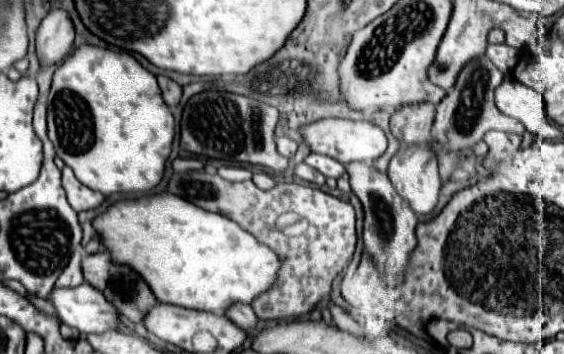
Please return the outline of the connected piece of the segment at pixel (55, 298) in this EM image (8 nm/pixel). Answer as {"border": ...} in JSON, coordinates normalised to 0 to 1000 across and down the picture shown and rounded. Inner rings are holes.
{"border":[[[144,799],[140,811],[101,811],[90,822],[87,850],[105,901],[144,941],[207,929],[207,873],[158,799]]]}

